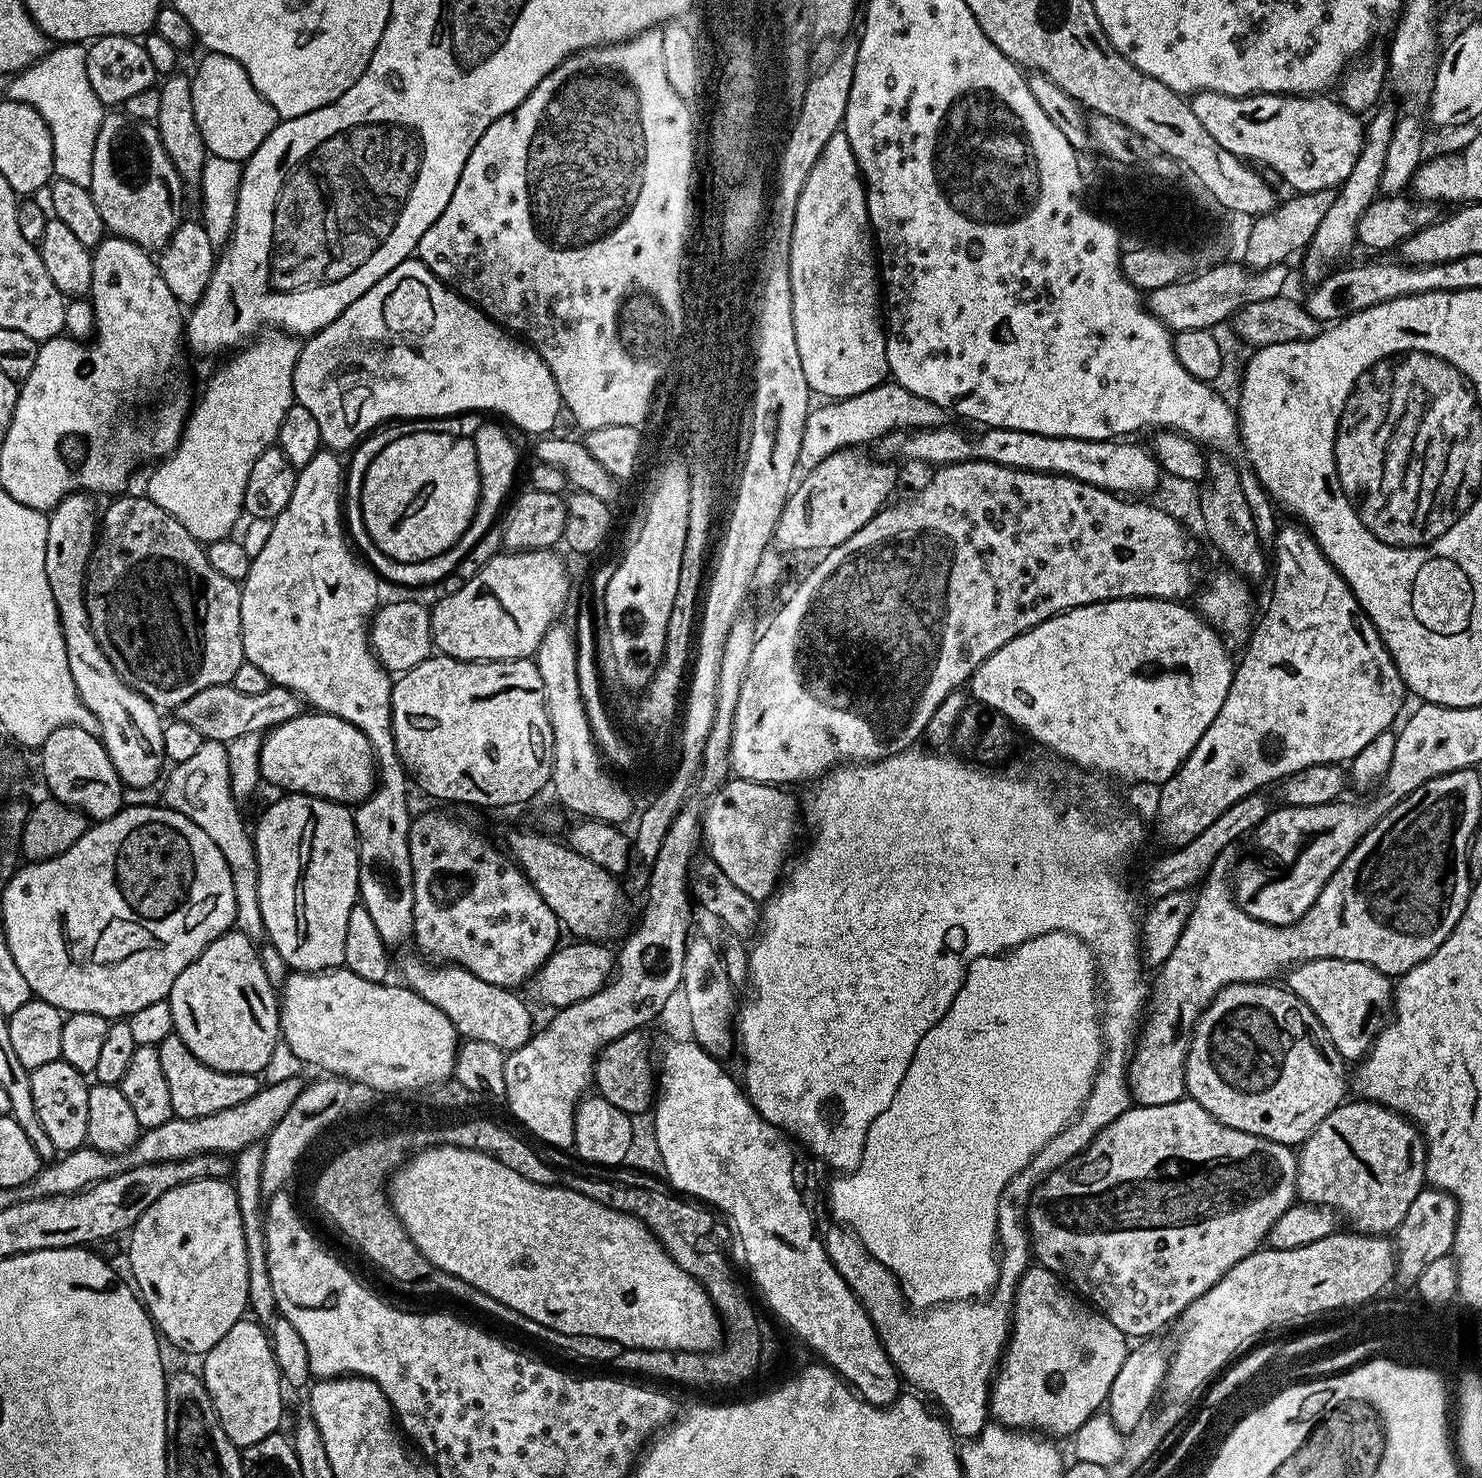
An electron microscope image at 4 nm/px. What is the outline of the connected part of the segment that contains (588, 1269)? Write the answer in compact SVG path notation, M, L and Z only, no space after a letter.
M437 1144L435 1147L423 1148L408 1158L390 1176L391 1210L401 1220L408 1231L413 1246L428 1259L433 1269L462 1278L462 1282L473 1284L482 1294L496 1299L509 1307L511 1312L524 1316L528 1322L540 1324L563 1335L593 1335L595 1338L613 1339L621 1344L624 1350L645 1348L646 1350L670 1350L671 1352L715 1352L721 1347L726 1336L726 1329L721 1316L707 1290L690 1273L682 1268L657 1240L651 1231L638 1217L622 1213L604 1206L602 1202L578 1193L572 1188L559 1183L539 1184L532 1182L517 1171L503 1164L496 1157L476 1149L464 1149L448 1144Z

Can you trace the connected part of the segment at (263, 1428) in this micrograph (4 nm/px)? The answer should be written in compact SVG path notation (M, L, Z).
M252 1318L234 1322L234 1326L230 1326L230 1330L222 1334L218 1346L204 1353L202 1363L204 1363L202 1379L210 1394L210 1402L218 1414L222 1430L226 1430L226 1438L230 1438L232 1444L243 1450L254 1446L254 1442L262 1442L262 1438L278 1431L281 1427L280 1419L284 1416L286 1388L281 1381L280 1371L272 1354L272 1341L265 1325Z

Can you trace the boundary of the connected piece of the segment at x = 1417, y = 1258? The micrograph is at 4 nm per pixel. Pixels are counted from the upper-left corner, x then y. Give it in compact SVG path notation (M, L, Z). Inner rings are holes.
M1431 1186L1424 1187L1410 1202L1410 1210L1406 1218L1402 1218L1400 1227L1394 1233L1394 1251L1396 1253L1395 1283L1415 1285L1416 1280L1430 1266L1430 1262L1449 1255L1452 1251L1456 1223L1458 1222L1458 1206L1456 1199L1449 1192Z

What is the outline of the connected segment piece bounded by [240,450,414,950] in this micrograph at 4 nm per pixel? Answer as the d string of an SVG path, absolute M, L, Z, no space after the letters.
M321 450L306 462L306 466L299 469L296 474L296 485L294 494L290 494L290 502L286 502L286 510L278 514L275 520L271 521L268 537L264 545L252 556L252 565L248 576L240 584L240 629L242 630L242 646L244 647L244 659L249 664L258 666L262 674L266 674L272 684L283 688L289 688L295 696L299 696L305 705L311 706L317 712L329 712L331 716L337 716L358 726L362 734L370 742L373 752L376 753L376 767L378 769L378 783L374 791L361 800L354 808L354 819L356 821L356 842L358 845L358 886L360 894L359 903L370 910L370 918L374 926L378 926L378 934L382 934L382 942L388 945L389 949L396 950L399 944L404 944L413 937L412 915L414 914L414 878L412 877L412 863L410 862L410 826L414 819L413 813L408 813L408 784L410 777L405 769L404 763L400 761L400 755L394 742L392 733L392 685L393 677L385 668L380 665L380 659L372 650L370 643L370 625L377 608L381 607L378 596L378 586L381 577L368 567L367 563L354 551L349 537L346 535L346 524L342 519L342 466L340 470L341 457L331 450Z

